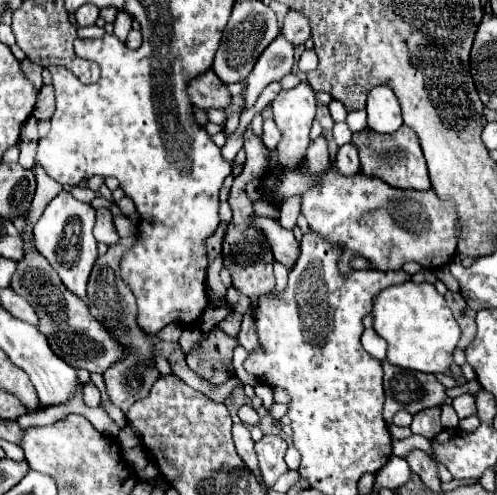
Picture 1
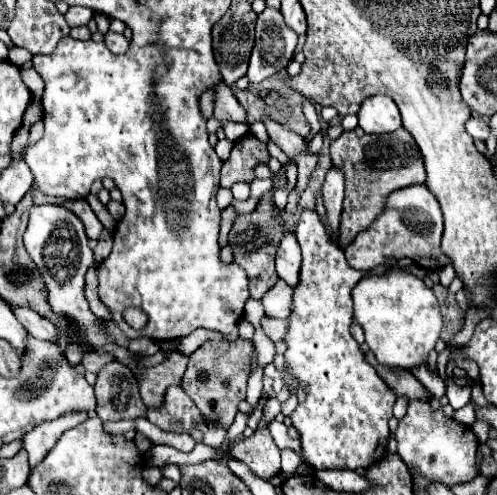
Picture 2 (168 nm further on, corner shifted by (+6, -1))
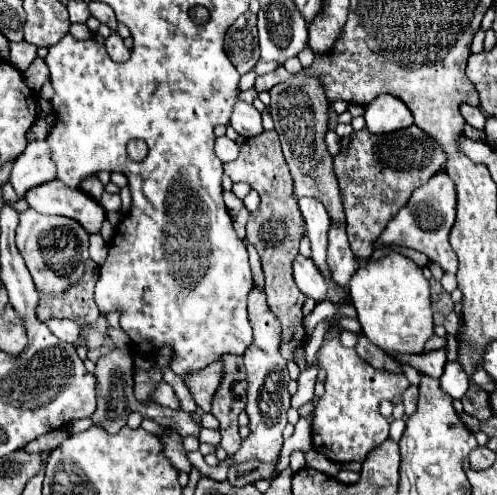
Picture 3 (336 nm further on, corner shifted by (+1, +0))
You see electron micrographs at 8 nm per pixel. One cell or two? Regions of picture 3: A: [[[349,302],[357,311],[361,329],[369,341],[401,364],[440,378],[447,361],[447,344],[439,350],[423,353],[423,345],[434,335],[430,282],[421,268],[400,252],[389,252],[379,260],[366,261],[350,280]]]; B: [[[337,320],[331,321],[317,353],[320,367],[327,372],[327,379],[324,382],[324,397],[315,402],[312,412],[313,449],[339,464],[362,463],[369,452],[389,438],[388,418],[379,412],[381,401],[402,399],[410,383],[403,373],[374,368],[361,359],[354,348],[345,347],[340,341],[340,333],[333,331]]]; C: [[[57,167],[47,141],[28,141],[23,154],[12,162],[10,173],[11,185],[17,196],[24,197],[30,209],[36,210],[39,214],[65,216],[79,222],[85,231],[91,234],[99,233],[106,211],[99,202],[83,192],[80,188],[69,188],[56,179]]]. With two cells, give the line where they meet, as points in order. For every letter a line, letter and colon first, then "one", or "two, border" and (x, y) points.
A: two, border (386, 352), (388, 350), (398, 350), (407, 353), (422, 353)
B: one
C: two, border (55, 179), (38, 183), (29, 188), (23, 194), (24, 196)

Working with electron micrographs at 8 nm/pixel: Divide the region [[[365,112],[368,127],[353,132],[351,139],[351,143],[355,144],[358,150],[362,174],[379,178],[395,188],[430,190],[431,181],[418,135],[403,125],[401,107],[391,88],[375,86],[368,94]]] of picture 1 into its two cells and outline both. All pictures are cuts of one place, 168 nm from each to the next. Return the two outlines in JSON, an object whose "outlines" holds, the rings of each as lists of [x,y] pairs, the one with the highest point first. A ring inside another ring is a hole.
{"outlines":[[[[375,86],[365,106],[368,128],[379,134],[392,134],[403,126],[403,114],[396,95],[388,86]]],[[[403,125],[392,134],[379,134],[371,128],[353,132],[351,143],[356,145],[360,159],[360,171],[368,177],[379,178],[386,184],[400,189],[426,191],[431,189],[431,181],[418,135]]]]}

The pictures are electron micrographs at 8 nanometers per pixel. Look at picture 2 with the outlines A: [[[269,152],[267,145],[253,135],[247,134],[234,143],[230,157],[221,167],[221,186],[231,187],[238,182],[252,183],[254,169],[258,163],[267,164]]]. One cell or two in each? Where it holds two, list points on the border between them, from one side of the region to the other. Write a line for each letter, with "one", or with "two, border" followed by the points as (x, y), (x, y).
A: one

